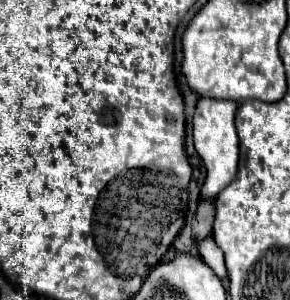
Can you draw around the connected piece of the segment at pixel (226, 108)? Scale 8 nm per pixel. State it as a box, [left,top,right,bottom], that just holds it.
[193,98,239,200]

